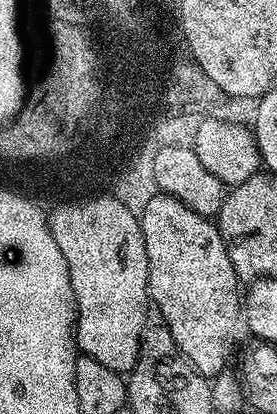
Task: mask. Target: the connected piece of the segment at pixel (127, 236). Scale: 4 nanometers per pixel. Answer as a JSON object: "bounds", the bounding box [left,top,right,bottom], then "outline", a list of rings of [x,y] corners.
{"bounds":[47,194,150,374],"outline":[[[92,194],[88,202],[61,202],[53,212],[47,213],[50,234],[62,250],[70,270],[70,286],[76,295],[76,346],[83,355],[110,366],[110,370],[127,374],[138,362],[140,339],[149,323],[150,297],[148,294],[148,259],[146,242],[140,229],[139,215],[119,195]]]}

